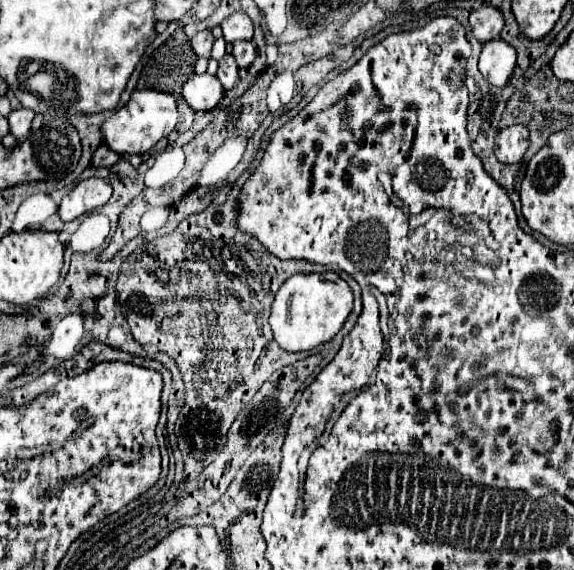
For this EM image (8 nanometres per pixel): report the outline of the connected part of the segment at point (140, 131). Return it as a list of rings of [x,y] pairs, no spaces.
[[[143,89],[143,91],[133,91],[129,103],[121,107],[113,117],[109,117],[101,131],[105,137],[105,143],[119,155],[137,155],[149,151],[159,139],[167,137],[175,127],[177,127],[177,99],[169,93],[153,91],[153,89]]]

